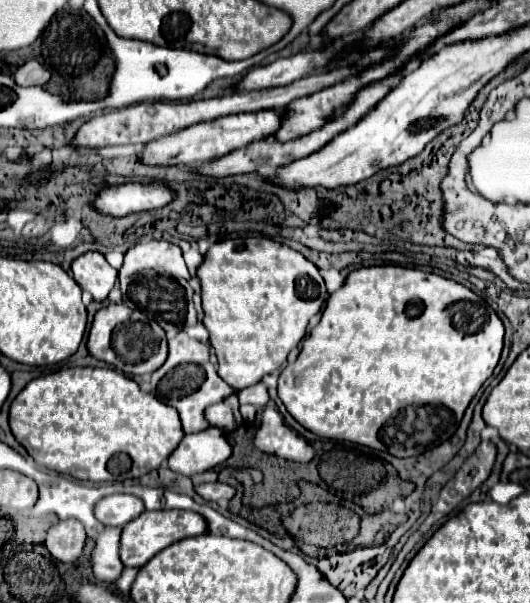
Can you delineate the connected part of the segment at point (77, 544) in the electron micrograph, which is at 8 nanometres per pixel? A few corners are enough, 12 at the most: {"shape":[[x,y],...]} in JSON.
{"shape":[[79,520],[49,528],[45,546],[61,562],[75,562],[85,544]]}

